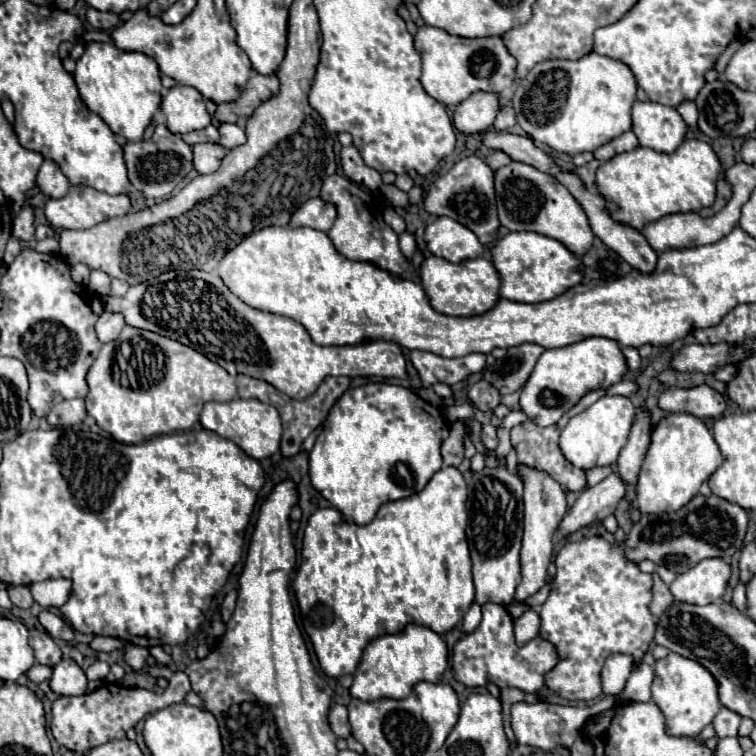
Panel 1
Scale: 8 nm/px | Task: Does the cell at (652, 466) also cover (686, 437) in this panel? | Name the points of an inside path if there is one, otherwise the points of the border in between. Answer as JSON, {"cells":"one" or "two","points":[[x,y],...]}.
{"cells":"one","points":[[681,448]]}

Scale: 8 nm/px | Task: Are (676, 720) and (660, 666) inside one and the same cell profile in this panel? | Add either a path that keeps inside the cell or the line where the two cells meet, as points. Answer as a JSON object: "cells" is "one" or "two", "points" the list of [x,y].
{"cells":"one","points":[[672,721],[672,710]]}

